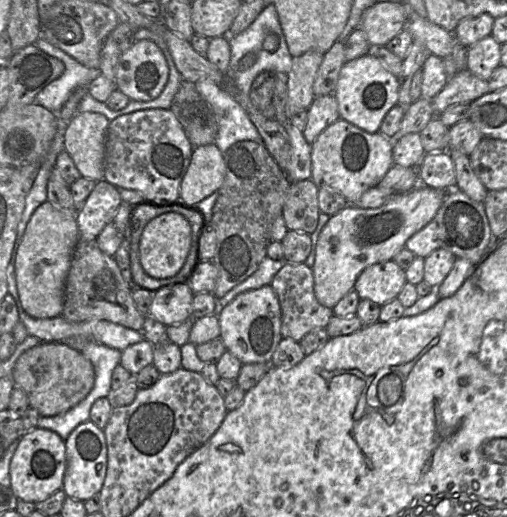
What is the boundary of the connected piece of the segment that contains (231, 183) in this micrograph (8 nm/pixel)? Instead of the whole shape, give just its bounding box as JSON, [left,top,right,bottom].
[211,140,291,298]

